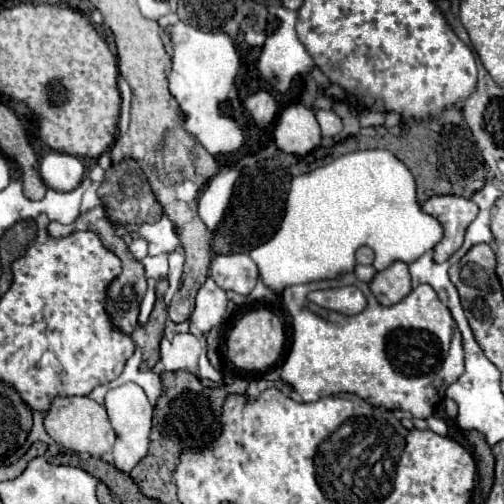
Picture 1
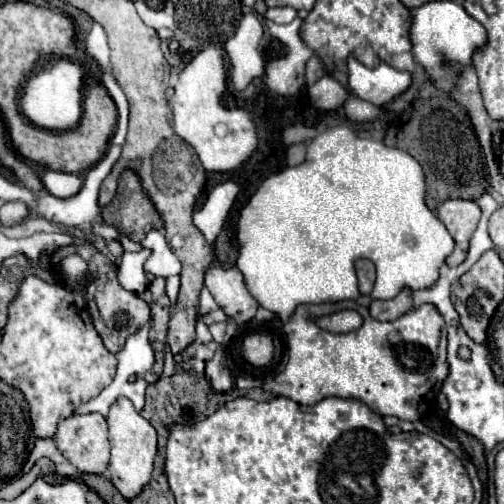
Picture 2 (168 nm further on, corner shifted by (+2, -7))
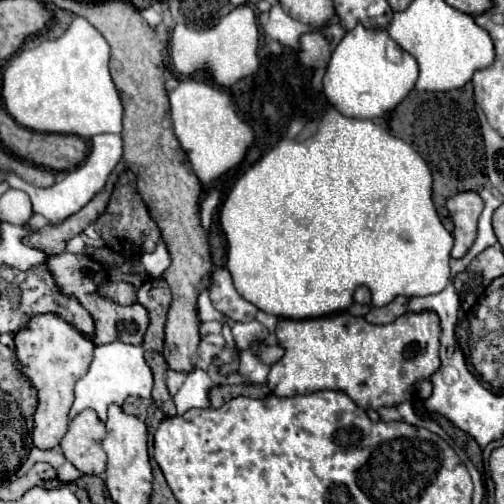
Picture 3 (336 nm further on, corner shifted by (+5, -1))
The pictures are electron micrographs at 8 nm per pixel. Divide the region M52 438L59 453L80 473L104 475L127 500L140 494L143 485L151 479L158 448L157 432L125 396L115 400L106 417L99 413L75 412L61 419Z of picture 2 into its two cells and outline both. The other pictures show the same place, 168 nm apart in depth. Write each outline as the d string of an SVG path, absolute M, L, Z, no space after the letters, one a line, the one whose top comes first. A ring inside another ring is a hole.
M125 396L115 400L109 409L106 420L111 448L110 462L104 472L104 477L111 480L115 488L131 501L132 497L141 493L143 485L151 479L158 448L157 432L151 422L136 410L132 400Z
M77 413L63 418L57 425L53 437L59 453L64 456L80 473L104 475L110 462L111 443L106 417L99 413Z

